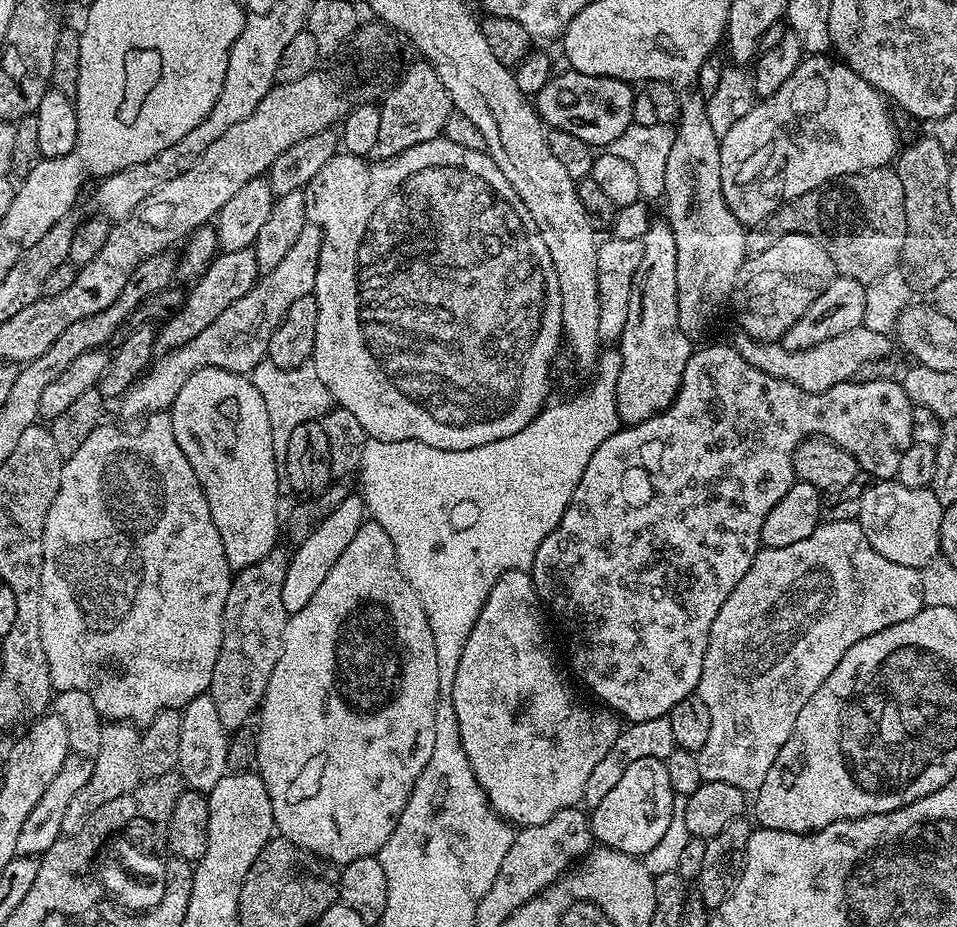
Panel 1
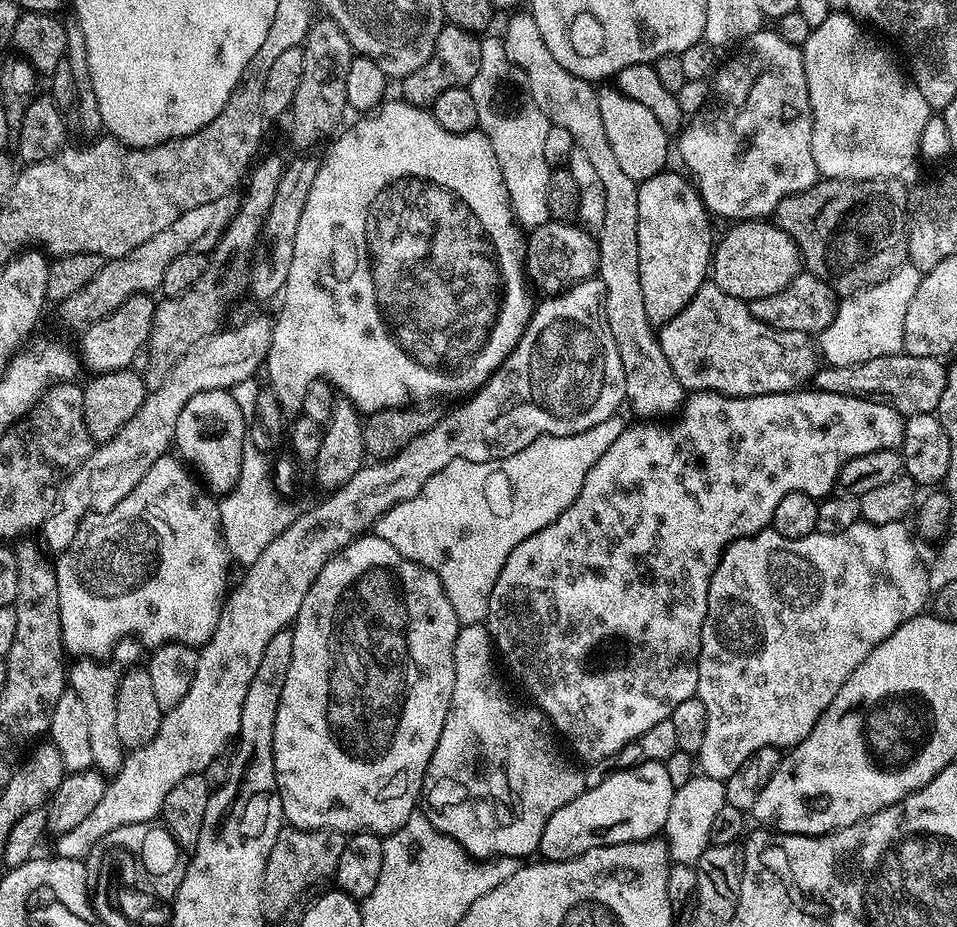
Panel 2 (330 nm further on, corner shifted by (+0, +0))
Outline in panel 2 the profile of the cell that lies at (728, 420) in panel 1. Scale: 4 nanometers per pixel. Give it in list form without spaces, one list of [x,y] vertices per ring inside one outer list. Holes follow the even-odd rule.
[[[808,390],[771,392],[765,396],[723,396],[721,392],[692,392],[691,395],[684,400],[678,412],[680,417],[678,417],[672,425],[658,424],[662,422],[629,423],[627,427],[625,427],[624,432],[618,434],[618,439],[610,445],[610,450],[606,450],[606,454],[602,454],[602,458],[598,458],[598,462],[594,462],[590,474],[586,474],[586,482],[582,482],[582,490],[578,494],[578,498],[574,498],[572,505],[570,505],[553,524],[546,526],[541,532],[534,533],[530,538],[526,538],[526,542],[514,546],[514,550],[506,558],[506,566],[502,566],[502,574],[498,574],[498,582],[494,582],[494,590],[490,594],[488,619],[486,621],[488,634],[492,637],[495,651],[499,653],[499,655],[500,652],[504,655],[504,660],[512,667],[513,674],[520,676],[521,682],[524,683],[525,690],[533,696],[531,699],[534,701],[535,707],[548,715],[548,721],[552,723],[553,729],[555,729],[565,741],[568,739],[569,742],[572,743],[573,750],[584,759],[584,762],[601,760],[610,754],[614,754],[618,750],[622,750],[622,746],[626,746],[632,740],[636,740],[642,734],[646,734],[646,730],[650,730],[650,726],[654,726],[658,722],[669,719],[674,710],[674,706],[679,706],[681,702],[686,702],[696,696],[696,687],[698,686],[698,662],[696,659],[700,656],[702,622],[706,618],[706,610],[708,609],[710,578],[714,574],[714,570],[720,565],[720,555],[723,554],[734,541],[741,540],[747,536],[753,536],[755,532],[761,532],[763,528],[769,527],[772,522],[774,509],[778,507],[778,502],[782,502],[782,498],[786,498],[786,494],[801,492],[802,494],[810,494],[817,498],[823,498],[829,495],[829,493],[836,488],[836,479],[840,473],[840,467],[846,462],[850,462],[850,458],[858,458],[858,454],[870,454],[874,450],[899,449],[902,438],[904,437],[905,417],[897,412],[896,409],[890,407],[889,404],[882,404],[879,400],[866,400],[863,396],[826,394],[825,392],[817,392],[815,390],[809,390],[809,392],[804,391]]]

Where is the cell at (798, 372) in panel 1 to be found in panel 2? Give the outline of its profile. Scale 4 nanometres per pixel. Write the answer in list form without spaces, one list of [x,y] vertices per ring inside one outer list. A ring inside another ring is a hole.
[[[705,282],[688,305],[659,329],[658,335],[666,362],[670,362],[680,385],[692,392],[721,392],[723,396],[790,392],[807,385],[804,383],[815,377],[818,367],[818,348],[809,333],[778,330],[766,326],[766,322],[758,322],[745,301],[726,294],[726,290],[711,282]]]

